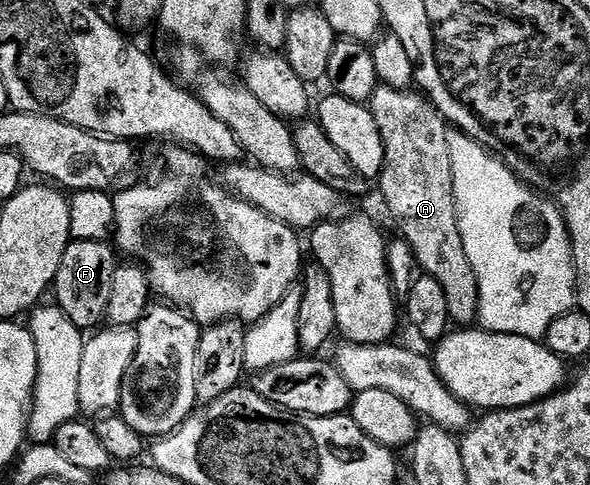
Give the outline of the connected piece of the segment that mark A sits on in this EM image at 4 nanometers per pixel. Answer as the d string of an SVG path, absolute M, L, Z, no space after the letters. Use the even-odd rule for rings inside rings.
M379 86L370 100L370 110L384 142L384 167L378 176L380 195L384 198L393 221L400 226L399 234L410 245L417 268L423 274L434 277L438 285L442 285L442 293L446 293L449 320L456 325L475 324L480 313L480 290L478 277L474 277L474 269L470 265L470 257L466 257L462 233L458 229L458 213L454 201L454 169L450 165L448 144L449 124L423 94L412 89L399 91L393 87Z

